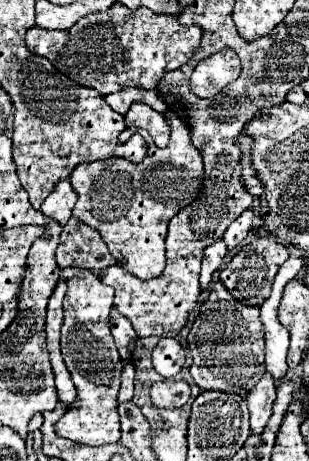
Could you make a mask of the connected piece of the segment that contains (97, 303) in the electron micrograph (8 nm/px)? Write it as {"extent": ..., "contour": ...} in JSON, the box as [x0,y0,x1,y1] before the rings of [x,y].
{"extent":[55,271,121,445],"contour":[[[81,271],[67,279],[67,295],[63,299],[63,327],[61,327],[61,353],[77,389],[77,401],[69,405],[67,413],[57,421],[55,431],[59,437],[71,439],[81,445],[107,445],[121,439],[121,425],[117,413],[117,393],[121,377],[121,357],[115,349],[109,311],[113,307],[113,287],[99,281],[93,271]]]}

